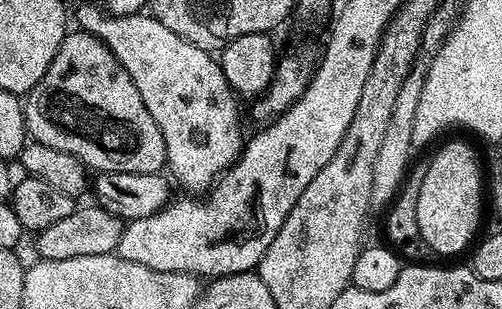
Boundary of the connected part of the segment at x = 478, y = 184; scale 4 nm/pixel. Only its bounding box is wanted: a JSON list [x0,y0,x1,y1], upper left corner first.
[418,143,484,255]

